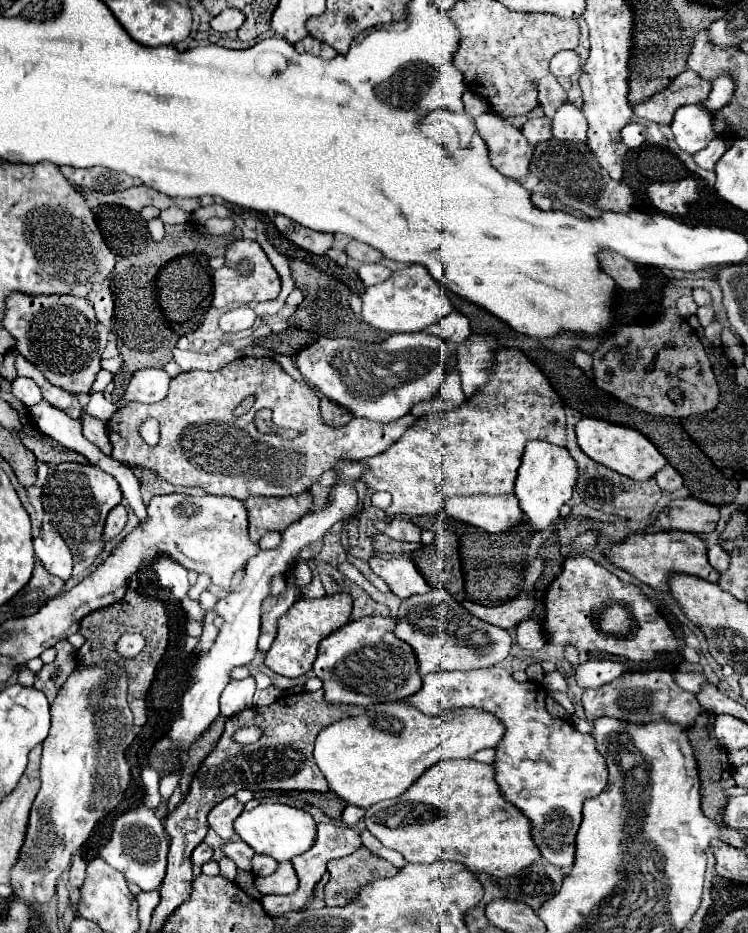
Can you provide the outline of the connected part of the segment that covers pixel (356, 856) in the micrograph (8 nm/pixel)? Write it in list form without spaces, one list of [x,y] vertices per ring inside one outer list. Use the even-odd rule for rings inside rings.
[[[366,847],[356,849],[352,855],[332,859],[328,863],[330,881],[324,887],[328,907],[344,907],[358,897],[358,891],[364,885],[370,885],[376,879],[394,877],[400,869],[380,859]]]

